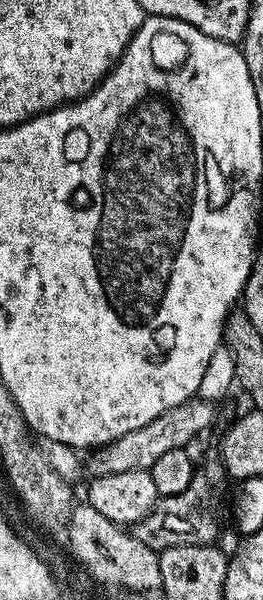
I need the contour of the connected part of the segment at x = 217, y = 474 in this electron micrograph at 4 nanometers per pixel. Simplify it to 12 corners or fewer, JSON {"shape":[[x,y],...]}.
{"shape":[[204,461],[185,492],[160,498],[133,527],[162,552],[219,534],[222,461]]}

